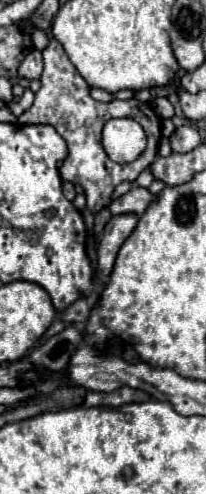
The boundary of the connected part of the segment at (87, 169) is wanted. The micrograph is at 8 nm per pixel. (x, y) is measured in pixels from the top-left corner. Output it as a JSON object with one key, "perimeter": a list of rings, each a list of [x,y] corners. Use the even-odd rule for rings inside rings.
{"perimeter":[[[50,40],[48,48],[44,50],[44,72],[42,72],[42,88],[36,92],[34,104],[18,118],[20,124],[52,124],[56,132],[68,142],[68,158],[64,160],[60,168],[62,180],[68,180],[72,184],[80,184],[86,194],[88,210],[90,212],[100,212],[102,208],[108,206],[114,188],[130,180],[134,182],[138,174],[152,164],[158,152],[158,140],[160,140],[160,118],[152,110],[150,104],[138,102],[136,98],[132,100],[112,100],[112,102],[98,102],[90,96],[90,86],[86,80],[78,74],[78,70],[72,66],[70,58],[66,56],[64,48],[60,46],[58,40]],[[110,118],[134,118],[138,124],[144,128],[148,136],[148,146],[140,158],[136,158],[130,164],[116,164],[112,162],[102,144],[100,144],[100,134],[104,128],[104,122]]]}

